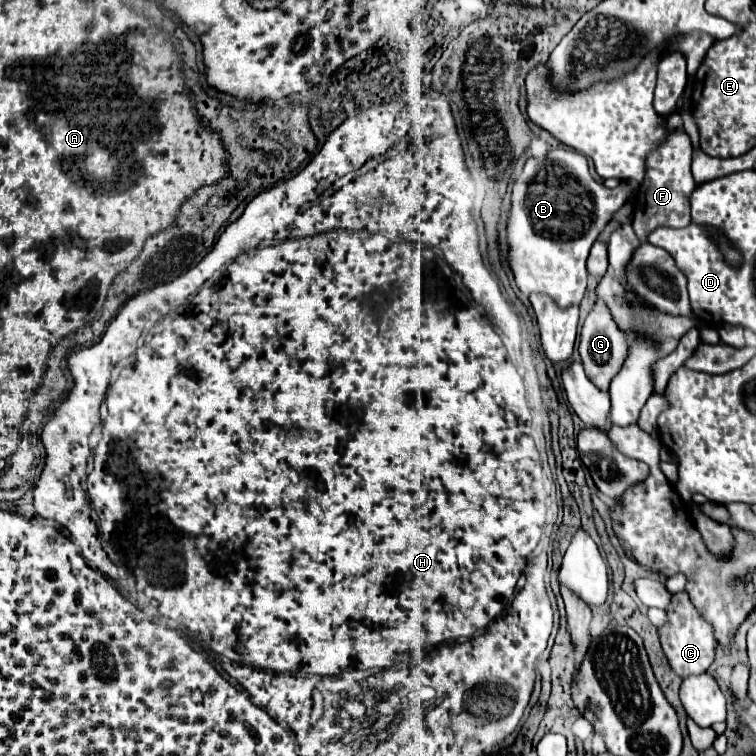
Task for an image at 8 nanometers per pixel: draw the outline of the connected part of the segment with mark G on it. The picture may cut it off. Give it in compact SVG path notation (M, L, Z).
M596 300L592 312L588 314L582 332L580 332L580 356L582 356L582 364L584 370L588 374L588 378L600 388L600 390L608 390L612 378L618 374L618 370L622 368L624 360L628 354L628 342L626 342L626 334L616 326L608 306L604 306L604 302Z

